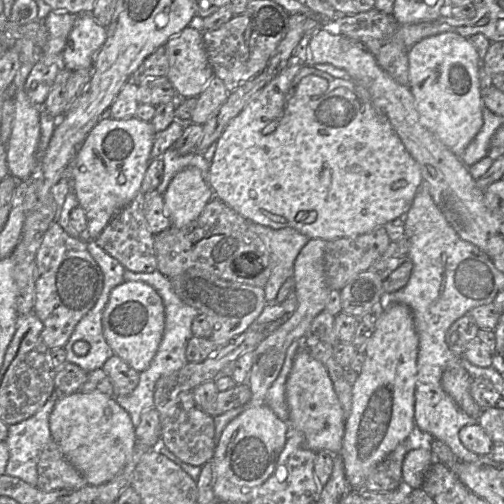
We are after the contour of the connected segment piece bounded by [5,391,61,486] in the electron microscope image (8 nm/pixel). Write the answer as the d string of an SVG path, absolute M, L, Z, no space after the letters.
M54 391L47 402L33 416L8 427L6 445L9 460L5 474L37 486L37 463L42 448L52 439L50 414L61 395Z

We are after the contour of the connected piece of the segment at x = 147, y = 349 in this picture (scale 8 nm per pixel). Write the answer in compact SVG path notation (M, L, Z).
M123 281L110 293L102 315L103 334L114 354L137 372L146 370L162 340L165 308L156 290L145 282Z

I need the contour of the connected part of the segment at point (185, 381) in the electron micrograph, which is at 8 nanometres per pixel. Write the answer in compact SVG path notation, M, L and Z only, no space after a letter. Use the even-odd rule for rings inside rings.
M247 329L240 335L229 340L224 345L219 346L218 349L204 361L199 363L188 362L180 370L169 375L161 376L155 384L153 407L159 412L160 416L160 438L162 421L172 416L179 407L178 396L182 391L192 391L195 387L206 381L215 380L219 377L221 369L226 364L229 362L234 362L242 353L246 351L253 351L265 338L266 337L264 337L264 335L259 331Z

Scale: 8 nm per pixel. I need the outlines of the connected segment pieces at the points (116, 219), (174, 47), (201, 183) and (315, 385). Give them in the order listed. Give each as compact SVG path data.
M139 192L127 206L113 217L95 242L120 262L125 269L135 273L151 273L157 269L153 237L145 218L144 194Z
M187 26L165 43L169 61L167 77L177 94L183 98L198 97L214 76L202 34L202 31Z
M188 167L178 172L163 194L164 214L171 222L170 227L182 228L194 221L212 198L214 192L198 168Z
M304 345L298 350L293 359L292 368L286 381L285 395L289 410L289 428L302 432L307 448L315 453L322 450L334 455L339 455L342 448L345 428L344 412L335 393L327 369L321 362L311 356Z

